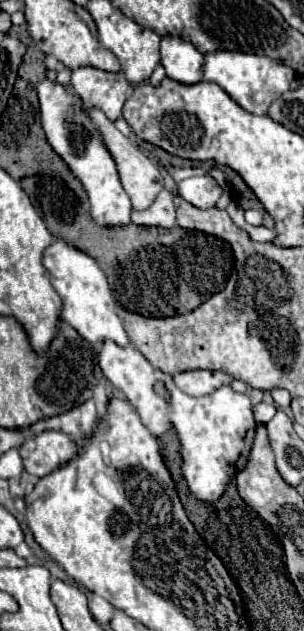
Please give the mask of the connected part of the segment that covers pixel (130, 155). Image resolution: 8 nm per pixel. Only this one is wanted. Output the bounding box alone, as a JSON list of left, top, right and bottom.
[83,105,163,211]

